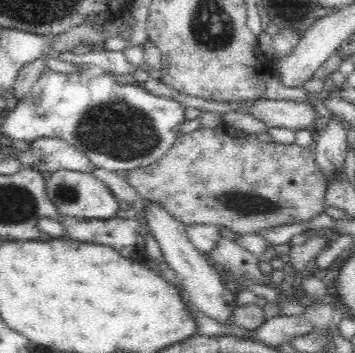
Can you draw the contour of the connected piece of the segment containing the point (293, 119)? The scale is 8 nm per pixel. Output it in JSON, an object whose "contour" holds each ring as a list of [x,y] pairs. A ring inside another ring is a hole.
{"contour":[[[256,98],[253,103],[249,103],[247,110],[247,114],[251,114],[267,127],[286,127],[293,131],[309,128],[315,115],[306,102],[279,99]]]}

